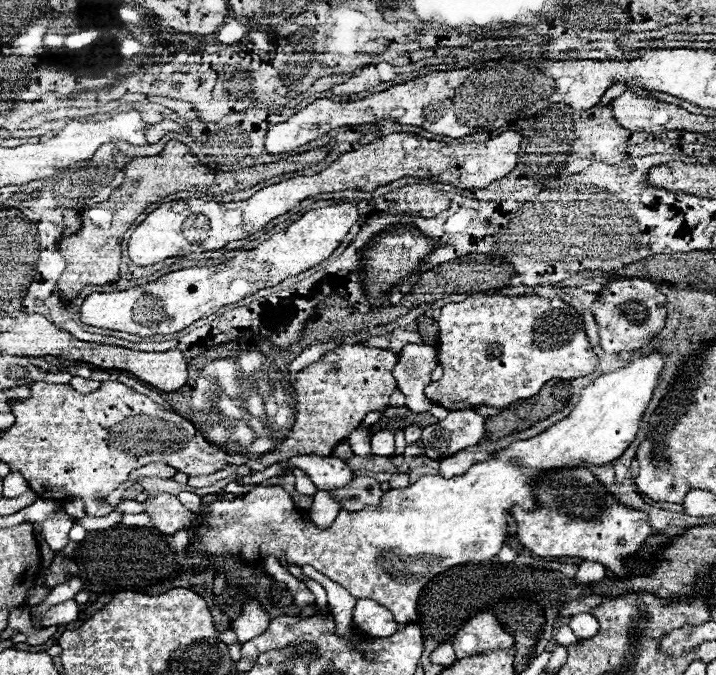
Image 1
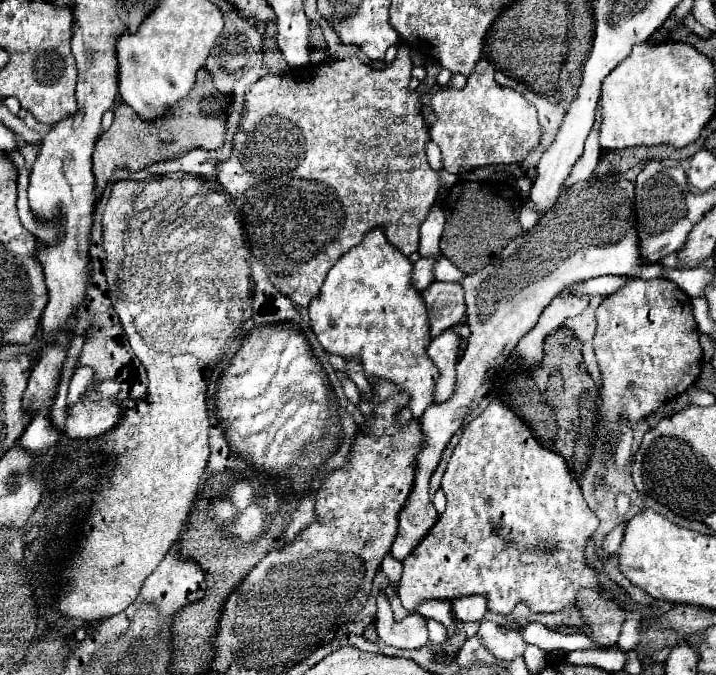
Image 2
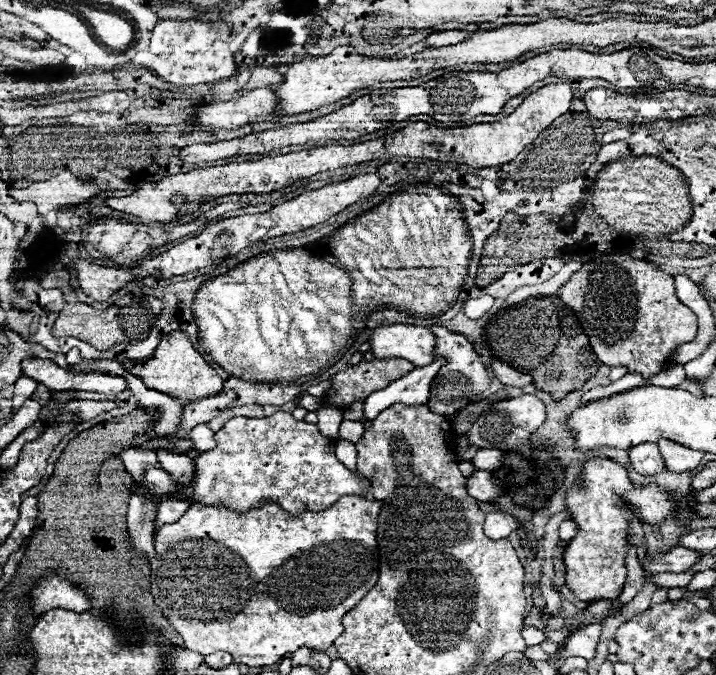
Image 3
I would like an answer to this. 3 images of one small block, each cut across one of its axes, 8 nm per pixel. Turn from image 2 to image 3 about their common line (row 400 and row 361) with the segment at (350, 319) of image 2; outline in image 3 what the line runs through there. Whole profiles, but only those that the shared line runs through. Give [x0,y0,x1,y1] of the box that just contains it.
[370,324,436,366]

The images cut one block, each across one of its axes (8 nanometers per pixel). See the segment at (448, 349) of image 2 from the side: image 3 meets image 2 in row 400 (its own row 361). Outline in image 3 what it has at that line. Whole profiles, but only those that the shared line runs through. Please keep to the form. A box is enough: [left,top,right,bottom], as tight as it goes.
[364,360,446,420]

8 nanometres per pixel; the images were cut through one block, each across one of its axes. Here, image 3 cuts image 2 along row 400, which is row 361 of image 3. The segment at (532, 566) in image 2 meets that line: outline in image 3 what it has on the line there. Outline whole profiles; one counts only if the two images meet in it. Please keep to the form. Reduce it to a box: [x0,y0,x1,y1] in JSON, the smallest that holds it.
[490,360,532,388]

